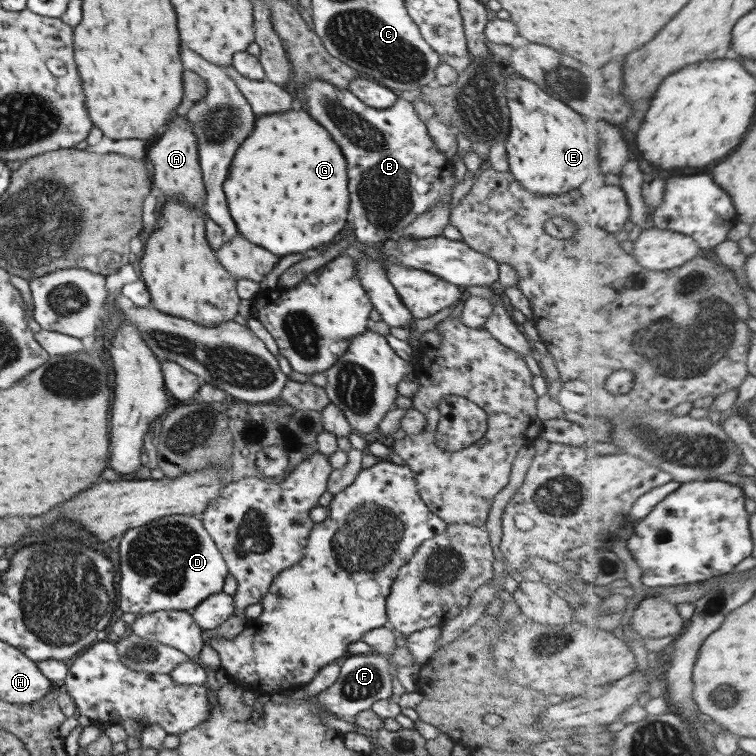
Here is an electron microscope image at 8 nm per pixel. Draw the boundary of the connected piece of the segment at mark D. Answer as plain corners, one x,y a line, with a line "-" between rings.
176,514
148,522
144,526
128,529
119,544
120,598
118,609
132,612
138,617
161,610
191,611
211,594
223,591
229,576
227,564
213,538
203,527
200,516

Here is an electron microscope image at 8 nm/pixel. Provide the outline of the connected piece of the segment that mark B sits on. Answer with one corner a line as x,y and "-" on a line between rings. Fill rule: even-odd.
324,79
308,81
304,85
304,97
308,105
306,111
330,133
345,156
350,180
350,218
354,222
355,236
361,243
380,248
426,209
442,203
451,204
452,190
457,184
453,165
455,159
446,158
437,149
412,103
397,99
392,106
377,109
366,106
349,90
340,90

